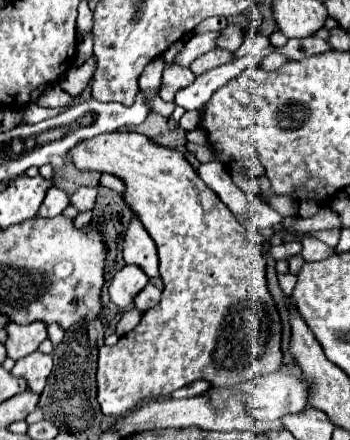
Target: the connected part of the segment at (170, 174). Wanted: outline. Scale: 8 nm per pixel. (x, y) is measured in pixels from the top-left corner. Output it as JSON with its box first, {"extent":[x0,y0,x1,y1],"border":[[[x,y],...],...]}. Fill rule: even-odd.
{"extent":[68,131,282,417],"border":[[[114,131],[114,133],[106,133],[106,135],[98,135],[98,137],[92,137],[92,139],[86,139],[84,143],[78,143],[72,151],[68,151],[68,157],[70,161],[74,163],[76,169],[92,169],[92,171],[102,171],[102,173],[112,173],[116,177],[120,177],[124,183],[126,183],[126,193],[124,199],[126,203],[130,205],[130,209],[134,211],[134,215],[140,217],[142,225],[146,227],[146,231],[150,233],[150,237],[154,239],[156,247],[158,247],[158,257],[160,257],[160,277],[164,281],[164,293],[162,293],[162,299],[156,307],[148,309],[140,323],[130,331],[126,333],[124,337],[118,339],[118,343],[114,347],[108,347],[108,345],[102,345],[100,347],[100,353],[98,353],[98,371],[96,371],[96,383],[98,383],[98,403],[100,403],[100,409],[102,409],[102,415],[108,415],[108,417],[120,417],[124,415],[124,411],[132,411],[132,407],[136,407],[140,401],[144,399],[150,399],[150,397],[166,397],[170,395],[172,391],[192,383],[192,381],[198,381],[198,379],[206,379],[210,381],[212,385],[218,385],[218,387],[224,387],[224,385],[236,385],[244,379],[252,379],[254,375],[258,373],[272,373],[280,367],[282,363],[282,353],[280,353],[280,317],[278,317],[278,311],[274,307],[274,301],[266,289],[266,259],[262,255],[262,235],[258,231],[248,231],[242,227],[242,223],[238,223],[238,219],[232,215],[232,211],[220,201],[220,197],[194,173],[194,169],[190,167],[190,163],[184,159],[184,155],[180,151],[172,151],[172,149],[166,149],[166,147],[158,147],[154,143],[150,143],[148,137],[140,135],[140,133],[122,133],[122,131]],[[258,301],[260,301],[260,317],[252,317],[252,315],[258,315]]]}

